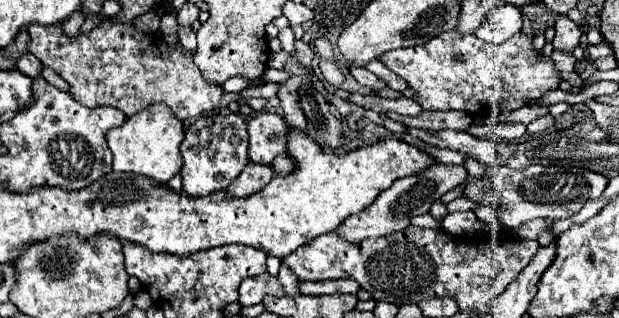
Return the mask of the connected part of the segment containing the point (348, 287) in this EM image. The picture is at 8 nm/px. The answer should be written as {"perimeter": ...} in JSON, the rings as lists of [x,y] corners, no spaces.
{"perimeter":[[[352,279],[305,281],[301,283],[303,295],[333,295],[333,293],[359,293],[361,285]]]}

